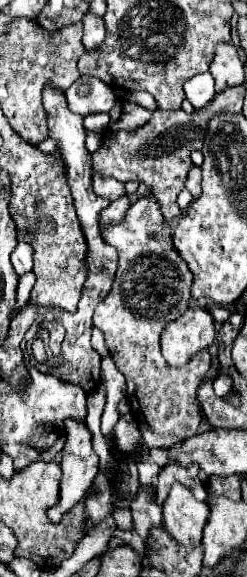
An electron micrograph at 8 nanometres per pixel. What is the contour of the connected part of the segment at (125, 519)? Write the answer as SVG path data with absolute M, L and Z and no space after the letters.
M114 509L114 519L120 529L132 529L132 515L130 509Z

